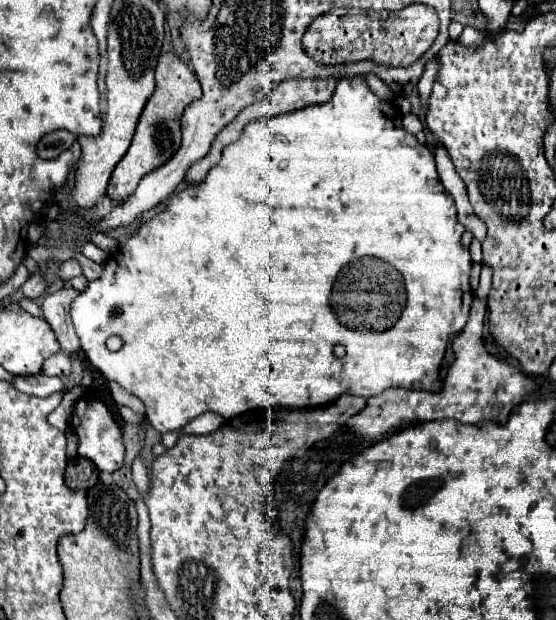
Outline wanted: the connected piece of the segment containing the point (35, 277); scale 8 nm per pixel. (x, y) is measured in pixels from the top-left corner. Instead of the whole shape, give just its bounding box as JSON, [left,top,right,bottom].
[22,274,46,300]

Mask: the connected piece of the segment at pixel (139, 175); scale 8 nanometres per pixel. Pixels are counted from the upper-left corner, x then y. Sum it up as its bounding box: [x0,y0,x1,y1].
[106,54,202,202]

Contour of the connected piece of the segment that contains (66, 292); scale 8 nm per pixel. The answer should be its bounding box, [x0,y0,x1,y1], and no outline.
[40,288,80,354]

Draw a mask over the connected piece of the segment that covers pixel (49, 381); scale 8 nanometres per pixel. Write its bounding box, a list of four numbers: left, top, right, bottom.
[14,372,68,398]

